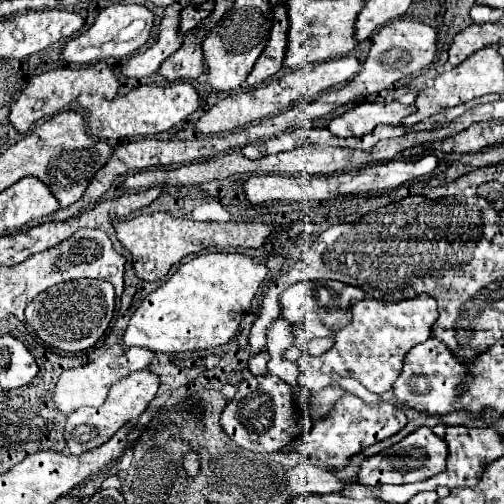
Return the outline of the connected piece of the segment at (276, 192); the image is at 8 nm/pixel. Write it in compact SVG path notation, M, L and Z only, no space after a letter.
M254 175L244 183L244 193L252 205L262 201L322 201L330 199L330 177Z

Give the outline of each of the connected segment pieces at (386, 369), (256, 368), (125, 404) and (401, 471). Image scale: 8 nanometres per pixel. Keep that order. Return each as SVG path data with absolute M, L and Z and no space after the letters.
M418 295L412 301L400 301L394 305L386 305L376 299L364 299L362 303L352 307L352 321L340 329L340 331L330 331L324 327L318 317L308 317L302 323L292 327L292 333L296 337L296 347L304 347L314 337L332 337L334 345L318 357L312 355L302 355L298 359L300 373L330 373L336 371L342 377L354 377L360 381L366 389L372 393L380 395L392 387L396 381L400 369L402 369L402 359L404 355L418 343L426 341L430 337L430 329L434 321L438 319L438 309L436 301L428 295Z
M264 351L264 353L258 353L258 355L250 357L250 361L248 361L248 369L252 371L252 375L266 375L266 373L268 373L268 369L266 369L266 363L268 363L268 359L270 359L268 351Z
M136 371L130 377L122 377L118 383L114 383L110 387L108 399L102 407L94 409L94 407L82 407L76 409L68 415L66 419L66 427L64 427L64 439L68 443L68 449L72 455L80 455L84 451L90 451L94 447L104 445L110 437L116 435L116 431L126 425L128 421L134 421L136 417L140 417L140 413L150 405L150 401L156 397L160 385L160 377L152 371Z
M418 427L416 431L406 435L400 443L394 443L372 457L364 457L358 469L358 483L366 487L380 487L380 485L400 485L400 483L424 481L436 473L446 471L446 461L448 461L446 441L438 437L432 429Z

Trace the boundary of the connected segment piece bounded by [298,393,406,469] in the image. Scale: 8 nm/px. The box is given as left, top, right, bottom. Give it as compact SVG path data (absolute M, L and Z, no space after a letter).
M346 393L342 401L334 403L334 409L322 419L316 421L314 427L304 437L304 447L298 447L298 451L304 457L312 457L310 463L322 469L328 467L344 467L348 463L348 457L358 453L360 447L368 447L376 441L382 441L394 433L398 433L406 425L406 413L390 403L378 403L378 405L366 405L356 395Z

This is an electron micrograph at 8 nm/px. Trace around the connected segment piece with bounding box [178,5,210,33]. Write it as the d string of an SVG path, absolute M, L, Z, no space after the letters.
M188 5L188 7L184 7L182 13L180 13L180 25L178 25L178 31L186 33L186 31L194 29L196 23L202 21L206 15L210 15L210 11L202 11L202 9L196 7L196 5Z

